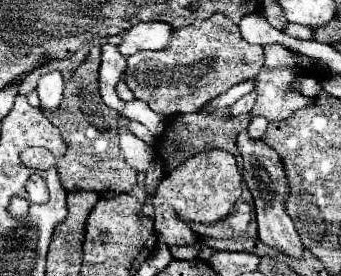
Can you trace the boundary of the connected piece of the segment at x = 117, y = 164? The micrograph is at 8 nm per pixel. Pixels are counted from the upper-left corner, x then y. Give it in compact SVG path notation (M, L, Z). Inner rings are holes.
M93 47L85 63L73 73L65 85L61 105L47 113L47 119L61 131L67 153L57 161L57 171L67 191L95 191L111 198L128 193L137 184L137 172L127 165L119 149L119 115L101 101L99 93L99 47Z

